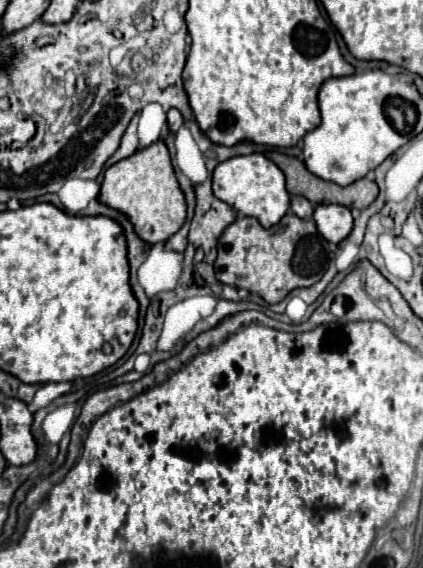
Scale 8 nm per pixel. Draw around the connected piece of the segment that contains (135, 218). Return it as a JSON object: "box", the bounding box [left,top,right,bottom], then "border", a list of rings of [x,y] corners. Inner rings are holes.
{"box":[97,141,187,245],"border":[[[163,141],[139,149],[135,151],[135,155],[111,165],[103,175],[103,183],[97,199],[99,203],[127,215],[127,219],[135,227],[135,233],[147,245],[167,241],[173,233],[179,231],[187,215],[185,197],[175,179],[171,157]]]}

